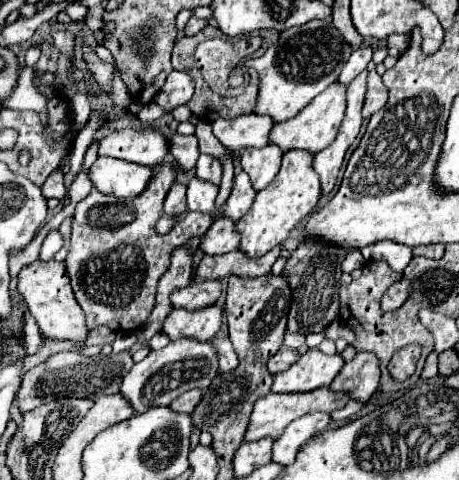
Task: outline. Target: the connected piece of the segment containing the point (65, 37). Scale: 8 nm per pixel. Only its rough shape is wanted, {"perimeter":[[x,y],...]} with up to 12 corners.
{"perimeter":[[69,31],[53,33],[53,43],[73,61],[75,37]]}

